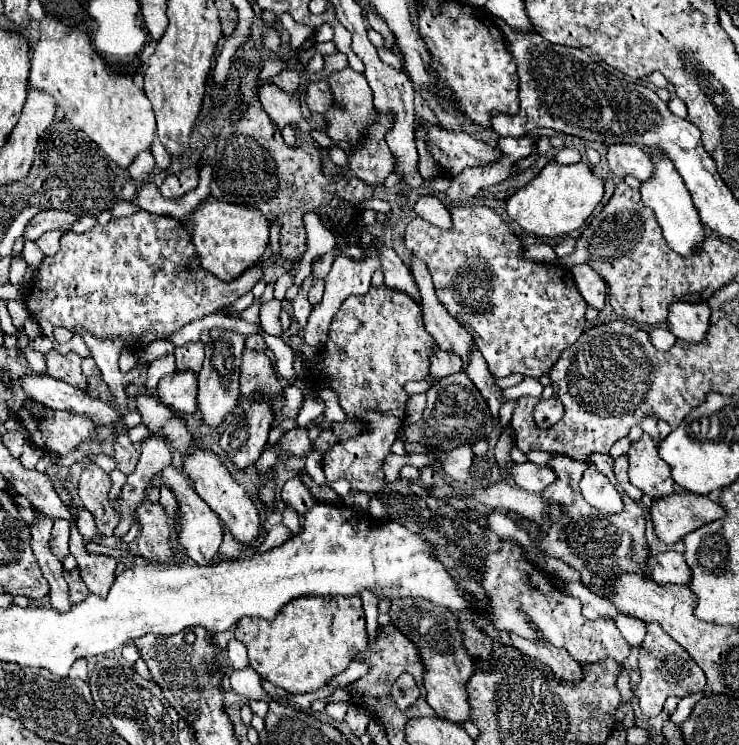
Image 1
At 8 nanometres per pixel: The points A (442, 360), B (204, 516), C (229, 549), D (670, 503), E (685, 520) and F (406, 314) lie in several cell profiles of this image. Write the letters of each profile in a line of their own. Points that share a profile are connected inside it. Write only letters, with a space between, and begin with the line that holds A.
A
B
C
D E
F

